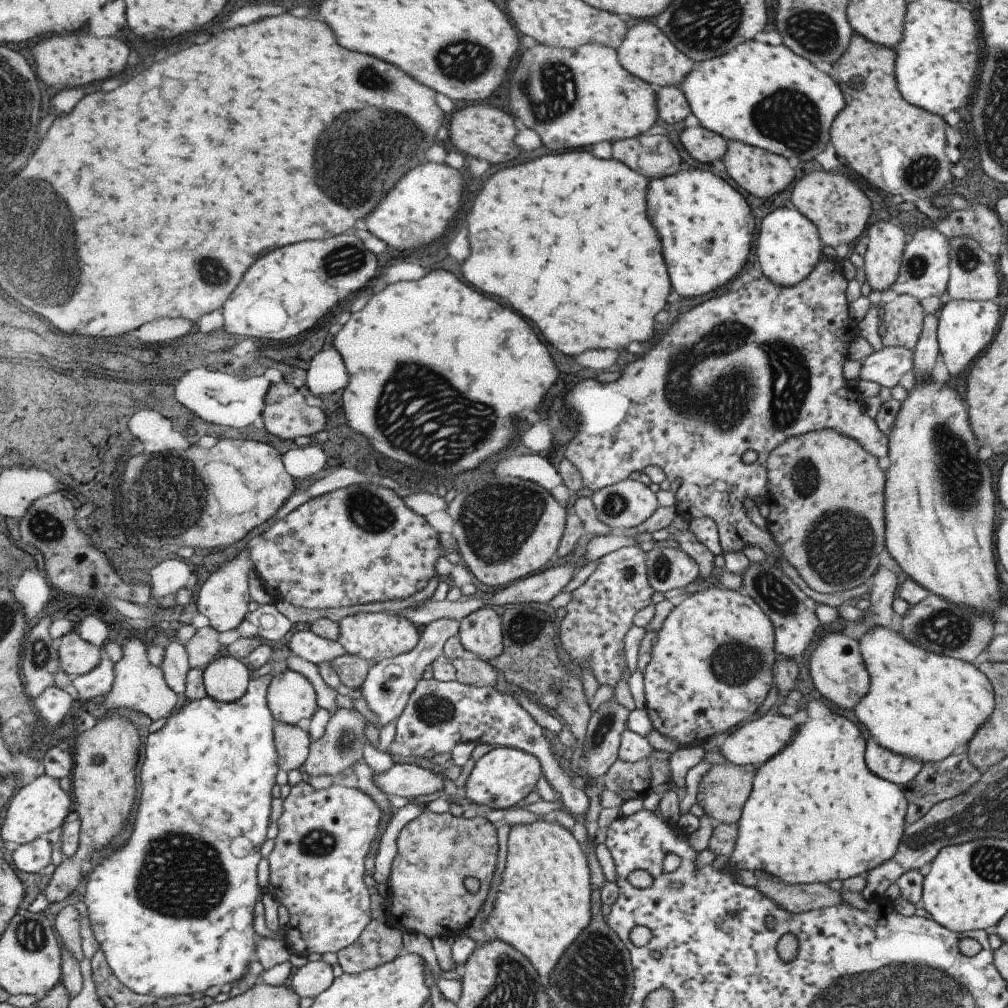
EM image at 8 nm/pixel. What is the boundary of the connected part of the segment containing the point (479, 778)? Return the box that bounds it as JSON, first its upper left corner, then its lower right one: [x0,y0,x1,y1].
[460,747,542,809]

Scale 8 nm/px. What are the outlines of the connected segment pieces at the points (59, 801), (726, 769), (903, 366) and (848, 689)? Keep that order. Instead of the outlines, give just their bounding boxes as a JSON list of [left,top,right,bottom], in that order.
[[1,772,74,845],[696,761,756,825],[857,347,913,388],[809,631,870,710]]

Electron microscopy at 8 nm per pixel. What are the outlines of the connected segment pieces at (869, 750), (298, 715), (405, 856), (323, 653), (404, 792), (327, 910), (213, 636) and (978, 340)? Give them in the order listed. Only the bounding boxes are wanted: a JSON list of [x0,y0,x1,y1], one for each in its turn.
[[865,737,923,788],[268,668,319,725],[385,809,497,940],[289,629,348,664],[373,763,445,796],[267,779,383,957],[186,625,223,669],[936,299,999,377]]

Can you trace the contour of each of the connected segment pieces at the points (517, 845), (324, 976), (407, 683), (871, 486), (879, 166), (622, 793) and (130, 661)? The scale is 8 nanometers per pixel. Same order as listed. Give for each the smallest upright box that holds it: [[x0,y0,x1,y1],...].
[[488,817,590,978],[291,960,336,1000],[361,619,460,728],[763,429,884,594],[829,36,954,202],[600,749,670,802],[103,637,179,721]]

